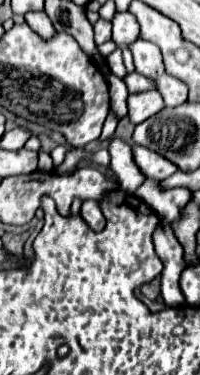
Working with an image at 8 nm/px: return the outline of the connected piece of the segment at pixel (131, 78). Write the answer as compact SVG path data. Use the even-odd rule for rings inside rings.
M127 73L125 77L123 77L123 81L125 81L125 85L127 85L127 89L131 91L131 93L137 93L137 91L147 91L147 89L153 89L153 85L151 85L151 81L147 81L147 77L143 77L143 75L139 75L139 73Z

